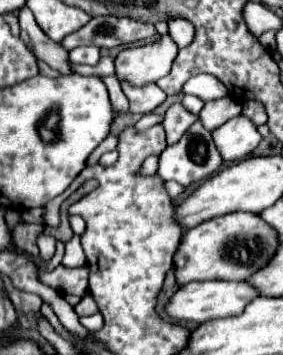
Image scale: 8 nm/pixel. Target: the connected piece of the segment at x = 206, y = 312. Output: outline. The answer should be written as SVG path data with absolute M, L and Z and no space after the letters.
M212 280L212 282L188 282L180 286L166 304L166 314L174 322L208 322L214 318L228 318L240 314L246 304L256 298L258 292L246 282L228 282L228 280Z

